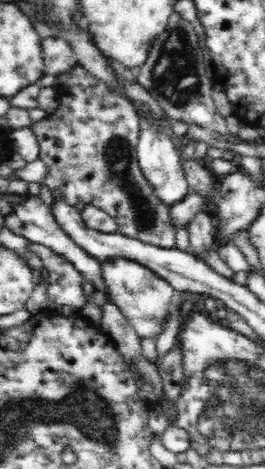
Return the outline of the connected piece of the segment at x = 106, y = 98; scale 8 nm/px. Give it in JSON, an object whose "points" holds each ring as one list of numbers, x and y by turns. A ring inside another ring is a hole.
{"points":[[81,67,73,71,71,79,64,83,67,92,58,98,59,105,55,112,46,115,40,123,53,123,53,125,39,125,31,123,29,130,33,132,39,145,39,160,45,163,47,175,44,184,49,187,53,196,58,193,63,195,71,204,77,201,93,204,103,208,116,223,116,232,130,238,159,245,159,247,175,248,175,229,170,224,167,204,153,192,153,188,143,178,135,153,137,134,139,134,139,120,135,109,123,91,111,86,107,80,99,78,93,72],[69,123,105,123,95,127,81,127]]}

